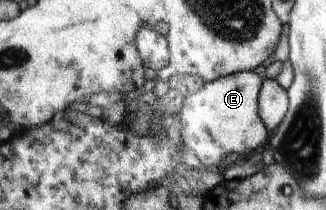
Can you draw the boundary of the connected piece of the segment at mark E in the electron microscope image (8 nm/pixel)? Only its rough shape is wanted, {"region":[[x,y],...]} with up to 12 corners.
{"region":[[223,76],[183,100],[182,144],[215,168],[262,150],[264,80]]}

